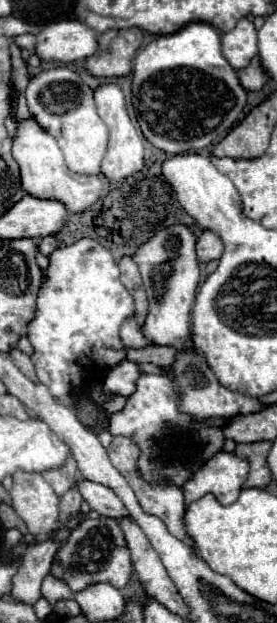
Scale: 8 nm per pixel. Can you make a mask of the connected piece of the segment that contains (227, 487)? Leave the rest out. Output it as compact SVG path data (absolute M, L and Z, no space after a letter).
M219 451L187 479L187 485L183 485L185 503L191 505L193 501L211 493L221 505L231 505L239 497L247 473L247 461L235 457L233 453Z

